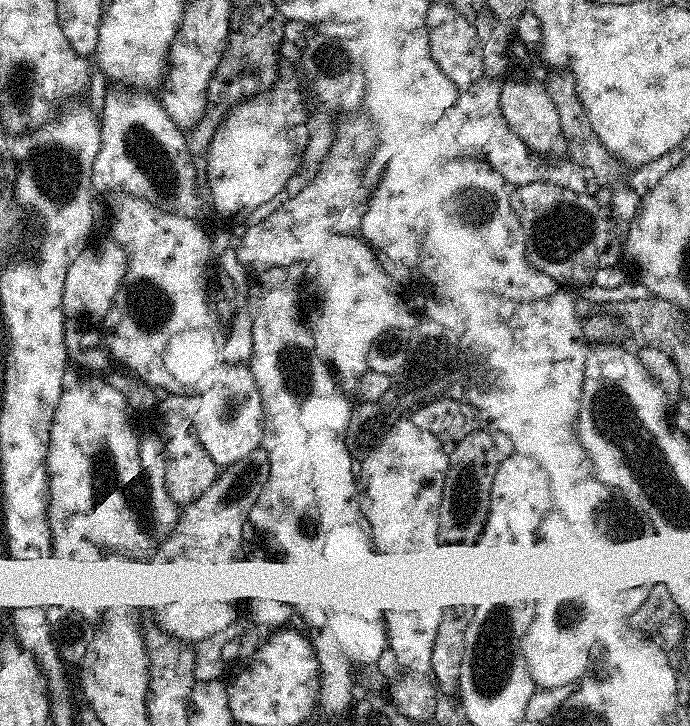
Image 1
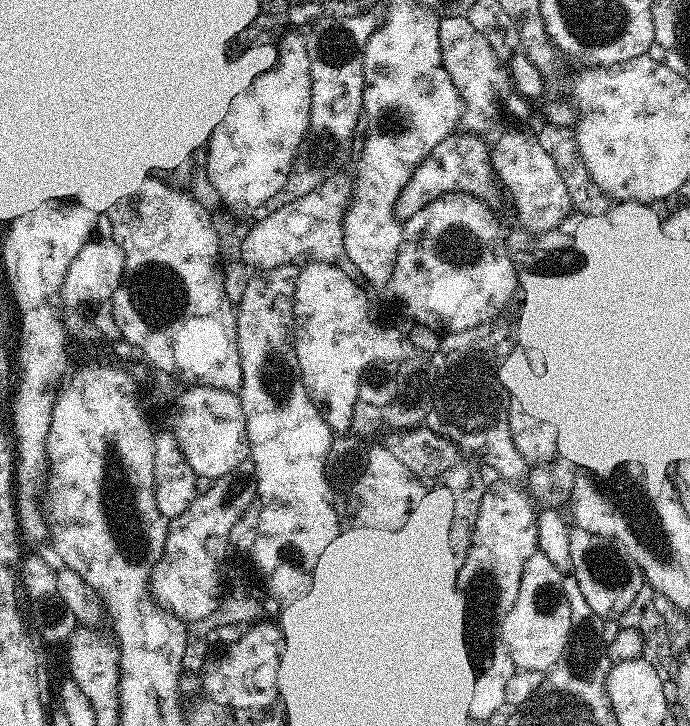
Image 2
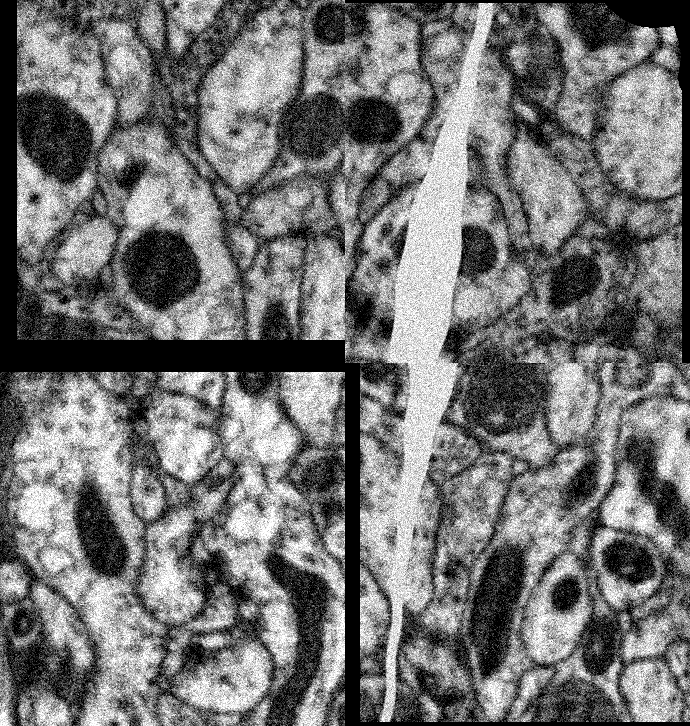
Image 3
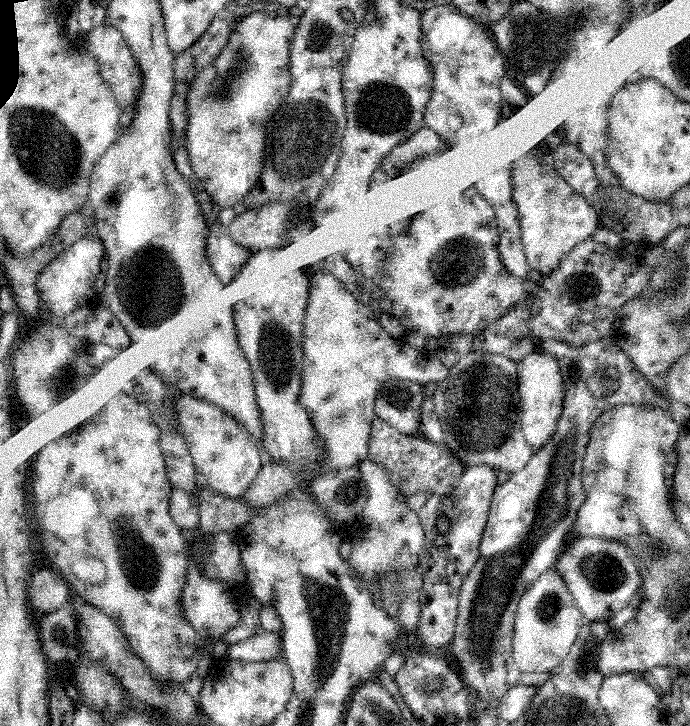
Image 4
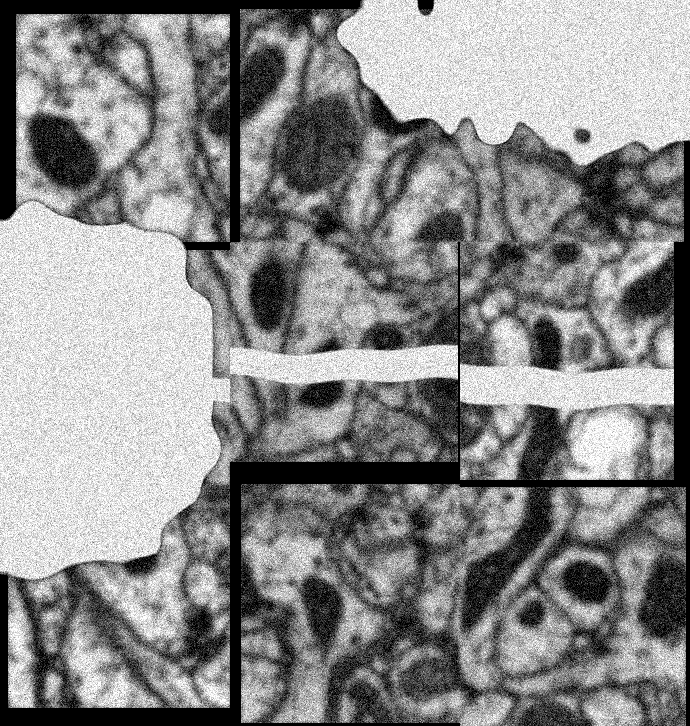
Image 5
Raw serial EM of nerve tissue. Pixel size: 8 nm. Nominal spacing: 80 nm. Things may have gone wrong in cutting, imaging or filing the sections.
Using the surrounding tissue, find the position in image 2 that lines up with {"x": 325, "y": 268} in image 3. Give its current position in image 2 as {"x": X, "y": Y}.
{"x": 323, "y": 294}

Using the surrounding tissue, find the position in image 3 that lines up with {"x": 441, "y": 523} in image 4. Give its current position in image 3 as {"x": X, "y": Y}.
{"x": 451, "y": 501}

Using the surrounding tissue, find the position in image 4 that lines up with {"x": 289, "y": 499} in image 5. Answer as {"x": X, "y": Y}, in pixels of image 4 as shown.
{"x": 291, "y": 508}

